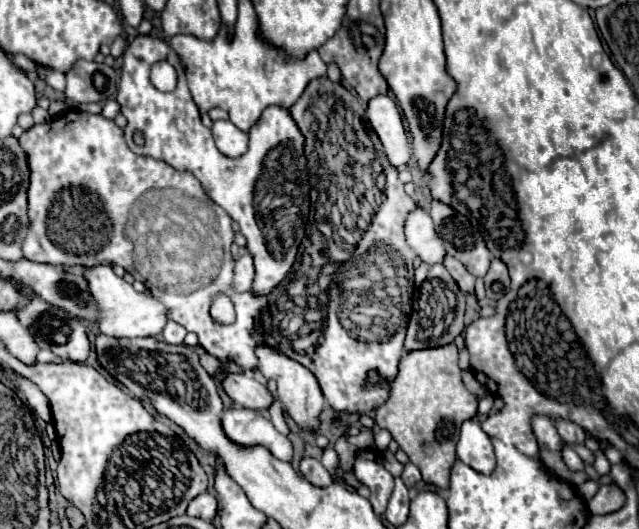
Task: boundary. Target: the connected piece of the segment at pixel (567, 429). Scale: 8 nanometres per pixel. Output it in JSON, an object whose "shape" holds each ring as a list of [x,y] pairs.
{"shape":[[[556,420],[554,426],[556,426],[556,430],[558,430],[558,434],[560,434],[560,438],[564,442],[568,442],[568,444],[584,444],[586,432],[578,424],[568,422],[568,420]]]}

